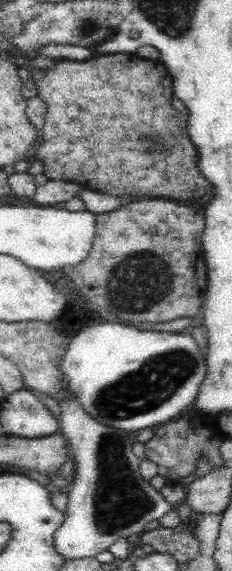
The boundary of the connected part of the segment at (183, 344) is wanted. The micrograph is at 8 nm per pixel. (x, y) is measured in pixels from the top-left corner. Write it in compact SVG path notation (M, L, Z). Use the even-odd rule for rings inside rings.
M113 321L92 323L77 331L74 336L68 346L64 347L64 356L60 359L60 371L67 381L67 392L75 393L75 398L83 404L84 411L95 421L123 431L157 427L189 410L207 375L205 352L191 335L147 331Z

